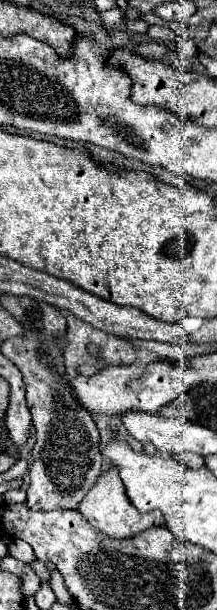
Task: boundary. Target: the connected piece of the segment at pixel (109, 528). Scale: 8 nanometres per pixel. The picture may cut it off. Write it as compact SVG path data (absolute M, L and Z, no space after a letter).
M116 470L98 476L94 488L86 494L86 498L82 500L82 504L80 504L78 510L80 510L80 514L82 514L94 528L98 528L100 532L104 532L104 534L110 536L110 538L132 538L132 536L136 536L136 534L148 530L148 528L152 528L152 526L164 524L164 518L162 518L158 512L142 514L142 512L138 512L138 510L130 504L128 496L126 496L126 492L124 492L122 480L120 480L120 476L118 476Z

